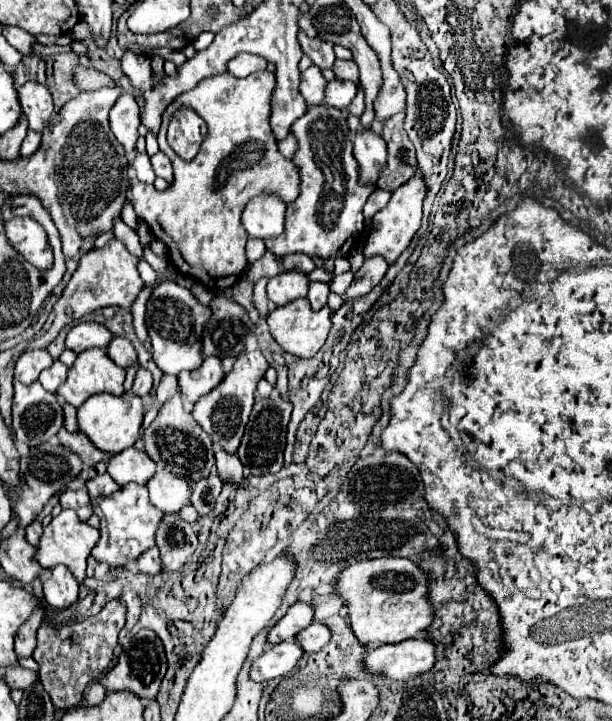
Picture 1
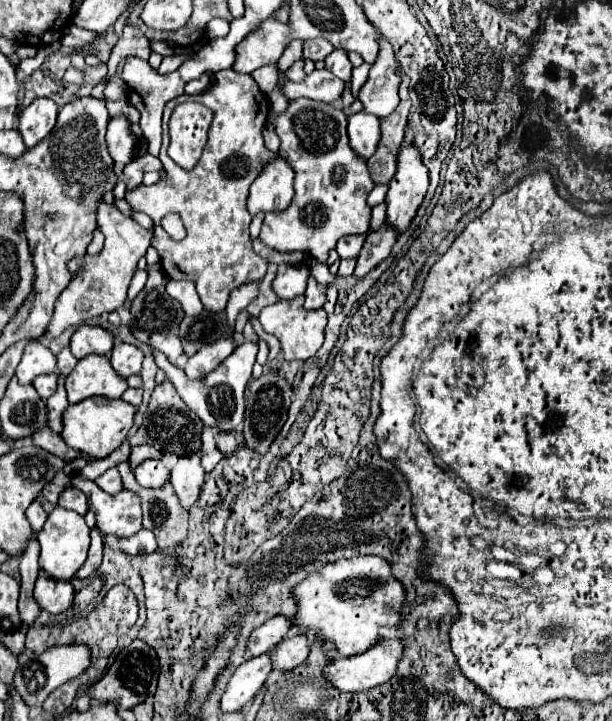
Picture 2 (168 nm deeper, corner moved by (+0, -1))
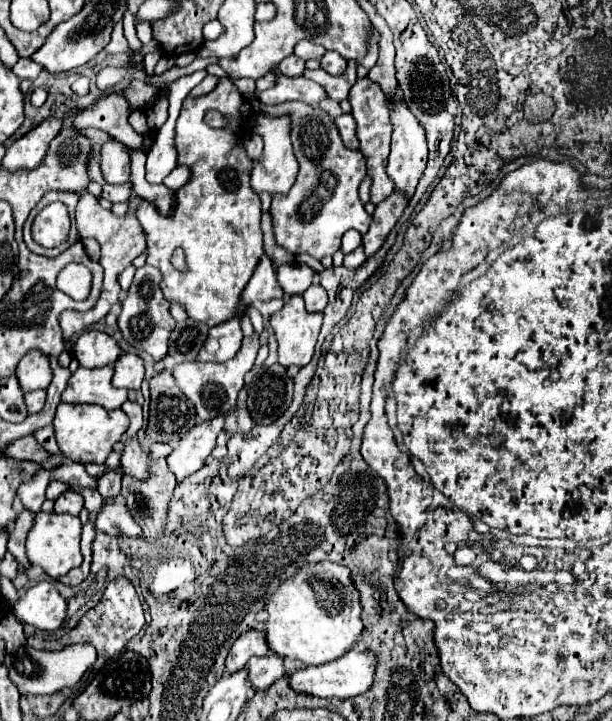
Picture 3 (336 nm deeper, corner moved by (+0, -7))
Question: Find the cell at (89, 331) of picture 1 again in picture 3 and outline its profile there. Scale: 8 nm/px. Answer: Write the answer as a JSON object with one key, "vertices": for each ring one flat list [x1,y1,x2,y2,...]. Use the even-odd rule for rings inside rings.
{"vertices":[[85,331,77,343,73,345,73,353,77,357,77,361,81,363,81,367,103,367,103,365,113,365,119,355,121,349,115,343,113,337,109,337,103,331]]}

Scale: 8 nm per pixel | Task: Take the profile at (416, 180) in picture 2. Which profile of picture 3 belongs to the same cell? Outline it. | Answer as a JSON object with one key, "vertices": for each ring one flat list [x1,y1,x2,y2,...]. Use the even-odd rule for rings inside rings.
{"vertices":[[395,95,389,101,389,113,391,113,391,121,393,121,393,139,391,139,391,155,389,155,389,163,387,163,387,171,389,177,395,183,397,191,405,191,405,195,413,197,415,187,425,171,425,163,427,163,427,141,425,141,425,129,419,125,419,121,413,117,413,113,409,111,407,103,403,103,399,99,399,95]]}

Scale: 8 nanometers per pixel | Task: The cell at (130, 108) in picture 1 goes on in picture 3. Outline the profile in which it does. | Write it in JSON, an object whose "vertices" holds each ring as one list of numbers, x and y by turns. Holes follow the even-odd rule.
{"vertices":[[109,139,101,149,101,173,111,185,121,185,129,181,131,161,125,145,117,139]]}

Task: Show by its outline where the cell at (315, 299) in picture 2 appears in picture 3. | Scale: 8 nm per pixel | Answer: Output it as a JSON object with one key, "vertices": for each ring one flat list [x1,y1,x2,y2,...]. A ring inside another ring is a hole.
{"vertices":[[315,281,315,283,303,293,303,299,305,299,305,309,307,309,309,313,323,311,325,305,327,305,327,291]]}

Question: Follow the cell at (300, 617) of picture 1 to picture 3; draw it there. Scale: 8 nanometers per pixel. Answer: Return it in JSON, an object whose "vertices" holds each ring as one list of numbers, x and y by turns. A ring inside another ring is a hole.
{"vertices":[[247,631,237,637,237,641,231,645,231,651,225,659,225,669,229,673,235,673,247,665,251,657,263,657,269,653,269,647,265,647,265,633,261,631]]}

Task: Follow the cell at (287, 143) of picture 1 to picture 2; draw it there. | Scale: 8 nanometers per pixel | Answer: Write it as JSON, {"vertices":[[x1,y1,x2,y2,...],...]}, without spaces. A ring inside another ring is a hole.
{"vertices":[[271,123,265,125,265,133,263,133,263,137,265,137,265,145,267,145,271,151,277,153,280,148,280,139,277,137,277,133,275,133,275,129,273,129]]}

